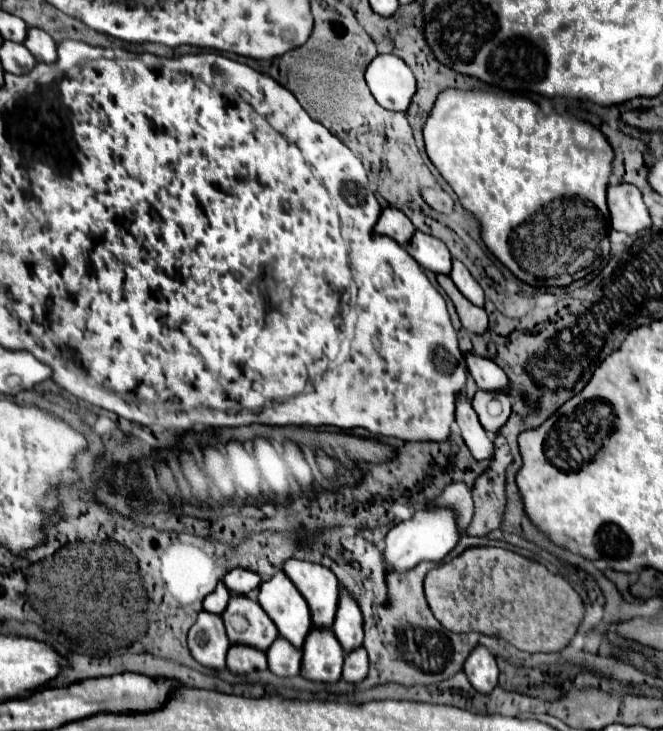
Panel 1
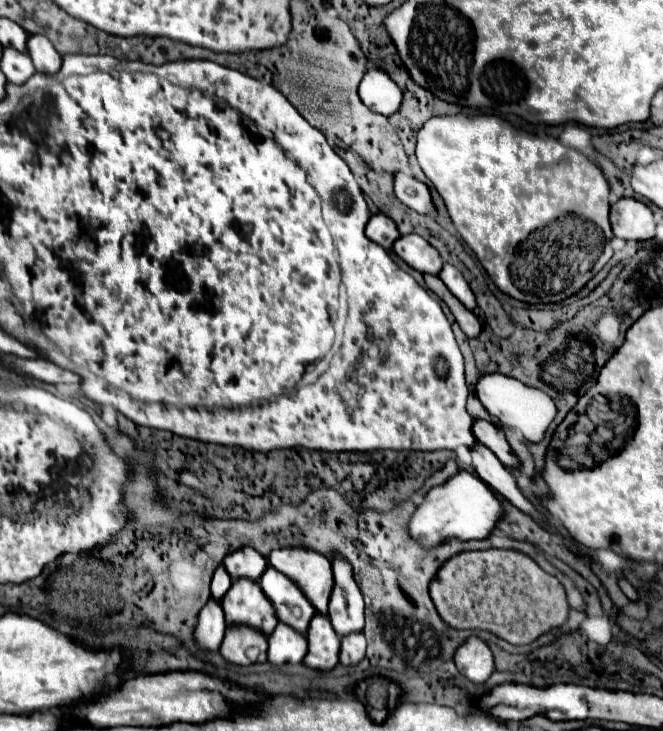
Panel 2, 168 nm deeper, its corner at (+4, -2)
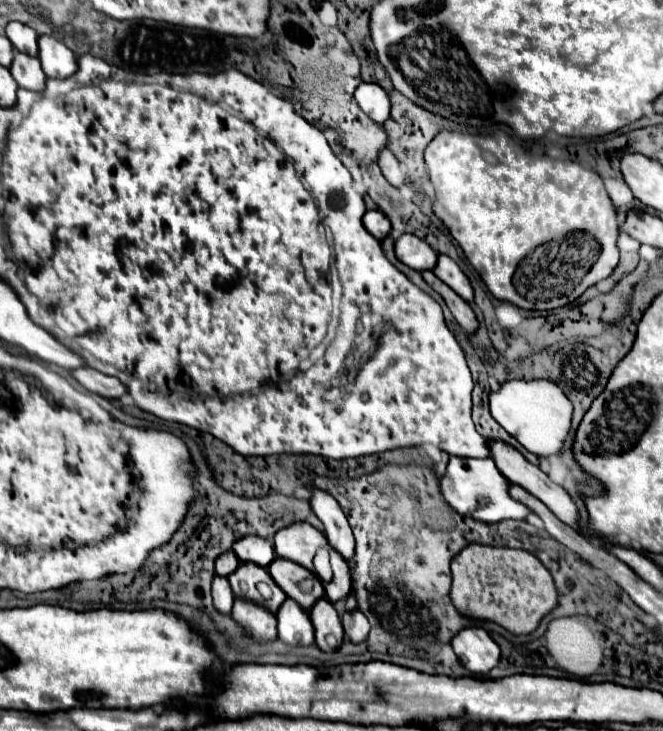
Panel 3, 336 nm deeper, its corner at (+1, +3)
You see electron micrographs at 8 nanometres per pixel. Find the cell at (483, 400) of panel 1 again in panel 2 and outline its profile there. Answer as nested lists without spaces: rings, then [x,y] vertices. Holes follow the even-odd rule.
[[[475,420],[473,432],[475,432],[475,438],[477,438],[483,446],[487,446],[487,448],[499,458],[499,462],[501,462],[507,470],[517,470],[517,468],[521,466],[519,458],[511,452],[511,446],[509,446],[509,442],[505,440],[505,434],[503,434],[497,426],[493,426],[493,424],[485,422],[485,420]]]

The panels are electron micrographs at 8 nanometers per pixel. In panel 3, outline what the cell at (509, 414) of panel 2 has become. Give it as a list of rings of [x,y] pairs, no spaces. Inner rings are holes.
[[[546,379],[538,381],[506,381],[498,391],[490,393],[490,413],[492,417],[512,435],[520,445],[524,445],[530,453],[548,457],[556,455],[562,449],[562,443],[570,429],[572,419],[572,403],[564,395],[564,391]]]

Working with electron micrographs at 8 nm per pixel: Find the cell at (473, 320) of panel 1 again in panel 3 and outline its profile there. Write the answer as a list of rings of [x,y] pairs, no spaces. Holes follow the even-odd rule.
[[[422,271],[422,277],[426,279],[426,283],[438,291],[442,295],[442,299],[446,301],[448,309],[452,311],[454,319],[460,323],[460,327],[466,331],[466,333],[474,333],[478,329],[478,319],[472,311],[472,307],[464,301],[464,299],[458,299],[458,295],[454,295],[454,291],[450,291],[450,287],[446,287],[446,283],[442,283],[432,271]]]

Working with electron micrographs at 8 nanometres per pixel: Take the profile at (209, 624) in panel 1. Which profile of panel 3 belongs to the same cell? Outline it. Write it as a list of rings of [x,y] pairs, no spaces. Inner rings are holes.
[[[214,577],[212,581],[212,599],[214,599],[214,607],[222,613],[222,615],[230,615],[232,611],[232,603],[234,603],[234,595],[230,589],[230,583],[226,577]]]

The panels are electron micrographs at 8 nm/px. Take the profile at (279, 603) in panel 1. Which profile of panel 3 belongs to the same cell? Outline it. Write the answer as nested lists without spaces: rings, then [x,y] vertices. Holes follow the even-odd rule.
[[[276,557],[268,571],[278,587],[306,611],[310,611],[310,607],[314,607],[314,603],[324,597],[322,581],[294,561]]]

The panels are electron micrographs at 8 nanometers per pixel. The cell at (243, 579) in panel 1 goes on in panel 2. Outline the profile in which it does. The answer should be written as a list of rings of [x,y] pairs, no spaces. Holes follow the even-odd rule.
[[[239,548],[237,552],[231,552],[225,556],[223,564],[227,566],[227,572],[231,578],[249,578],[249,580],[259,580],[261,574],[267,570],[267,558],[259,554],[253,548]]]

